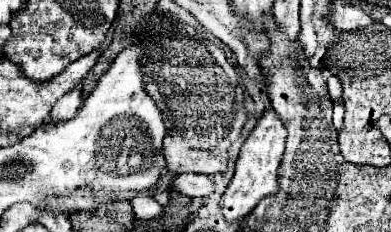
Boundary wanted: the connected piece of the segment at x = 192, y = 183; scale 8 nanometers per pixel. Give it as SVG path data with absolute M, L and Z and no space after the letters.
M194 173L178 175L178 177L174 177L172 187L178 189L180 193L188 195L188 197L208 199L214 193L214 183L212 183L210 175L194 175Z

